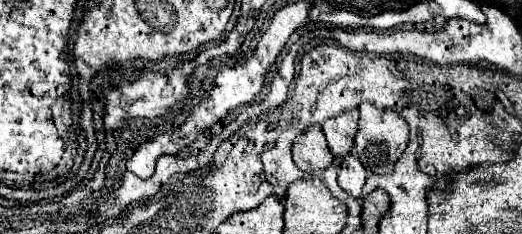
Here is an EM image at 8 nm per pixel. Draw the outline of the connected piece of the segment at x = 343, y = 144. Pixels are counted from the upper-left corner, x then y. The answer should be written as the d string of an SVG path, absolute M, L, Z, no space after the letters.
M348 110L340 114L338 118L330 118L322 124L322 130L326 134L330 152L342 160L350 154L354 146L354 136L358 130L358 110Z

